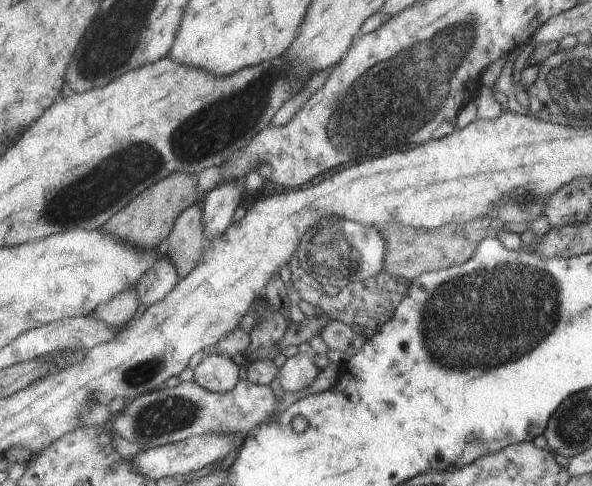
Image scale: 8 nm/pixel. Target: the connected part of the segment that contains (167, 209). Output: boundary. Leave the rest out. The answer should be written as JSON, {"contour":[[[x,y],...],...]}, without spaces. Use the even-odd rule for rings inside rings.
{"contour":[[[170,173],[130,199],[127,205],[109,217],[101,229],[122,240],[130,241],[138,248],[161,248],[173,227],[175,218],[186,207],[199,202],[196,199],[198,197],[196,179],[196,174]]]}

